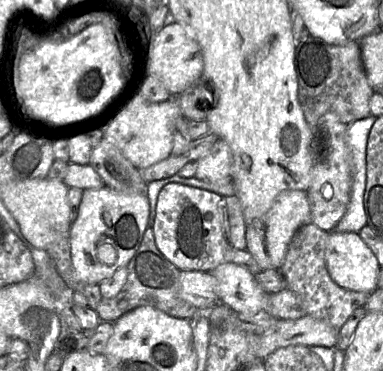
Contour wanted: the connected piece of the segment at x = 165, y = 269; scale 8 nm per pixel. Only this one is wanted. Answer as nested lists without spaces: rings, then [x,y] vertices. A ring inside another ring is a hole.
[[[149,226],[144,232],[139,248],[126,267],[127,280],[121,291],[114,297],[102,298],[95,309],[101,321],[114,322],[124,313],[143,305],[150,305],[177,318],[192,320],[198,315],[199,309],[181,297],[181,270],[159,251],[153,229]]]

